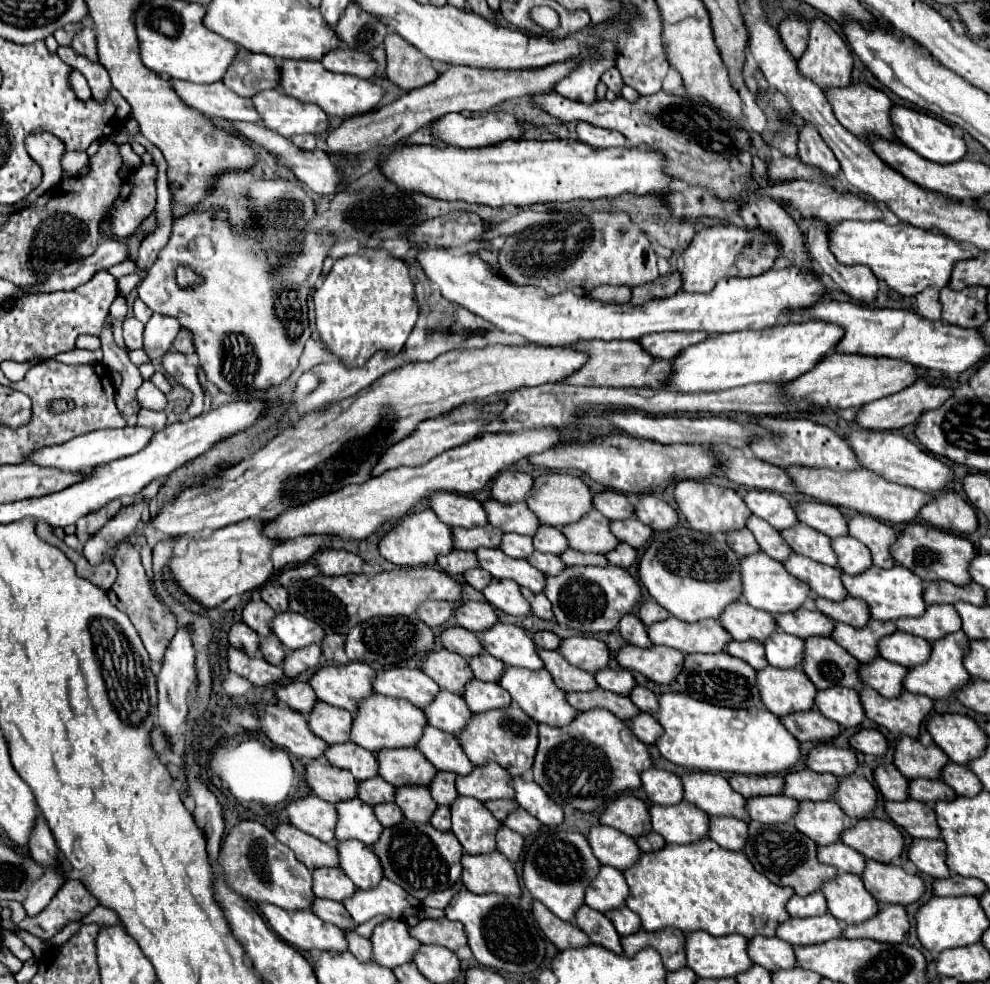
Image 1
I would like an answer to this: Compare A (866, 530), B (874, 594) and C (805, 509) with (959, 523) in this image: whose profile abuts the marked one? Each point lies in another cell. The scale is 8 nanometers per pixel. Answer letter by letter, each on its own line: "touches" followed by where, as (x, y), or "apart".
A: apart
B: apart
C: apart

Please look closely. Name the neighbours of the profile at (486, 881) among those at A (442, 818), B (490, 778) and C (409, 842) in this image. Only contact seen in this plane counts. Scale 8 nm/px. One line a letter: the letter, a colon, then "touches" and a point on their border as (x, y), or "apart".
A: apart
B: apart
C: touches (462, 866)

